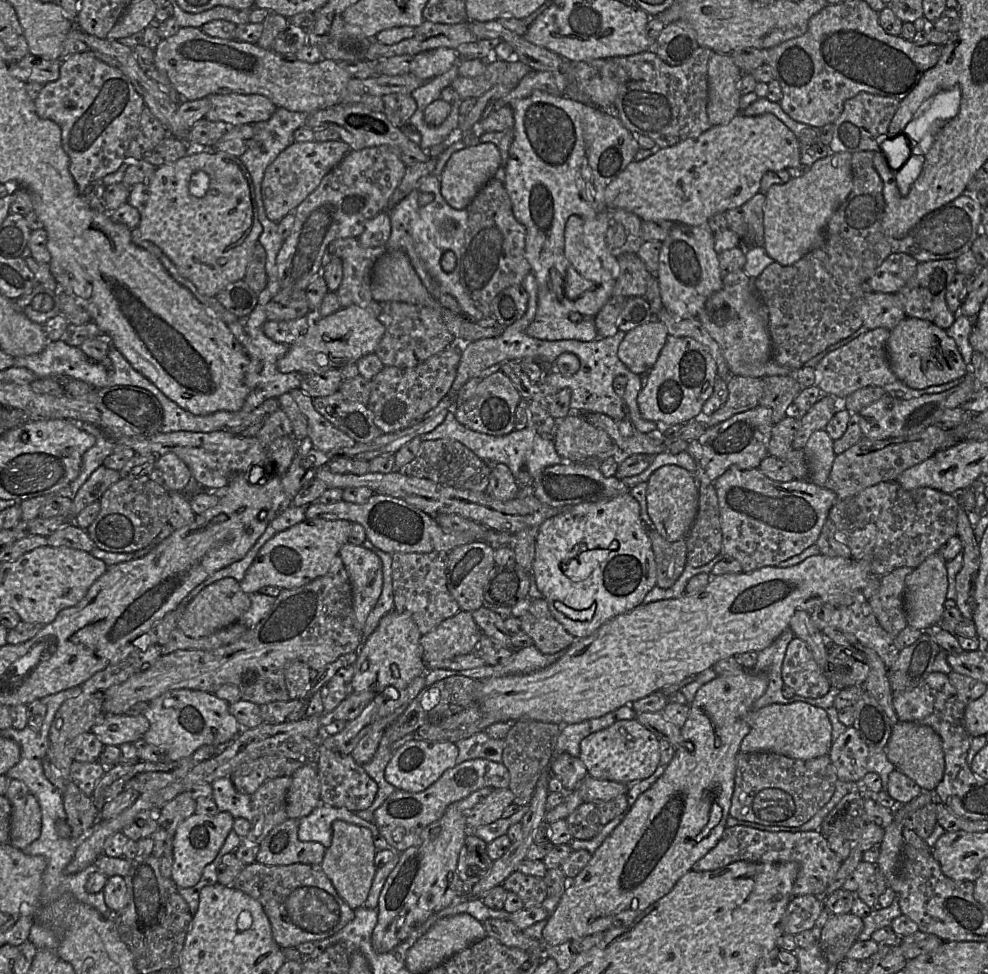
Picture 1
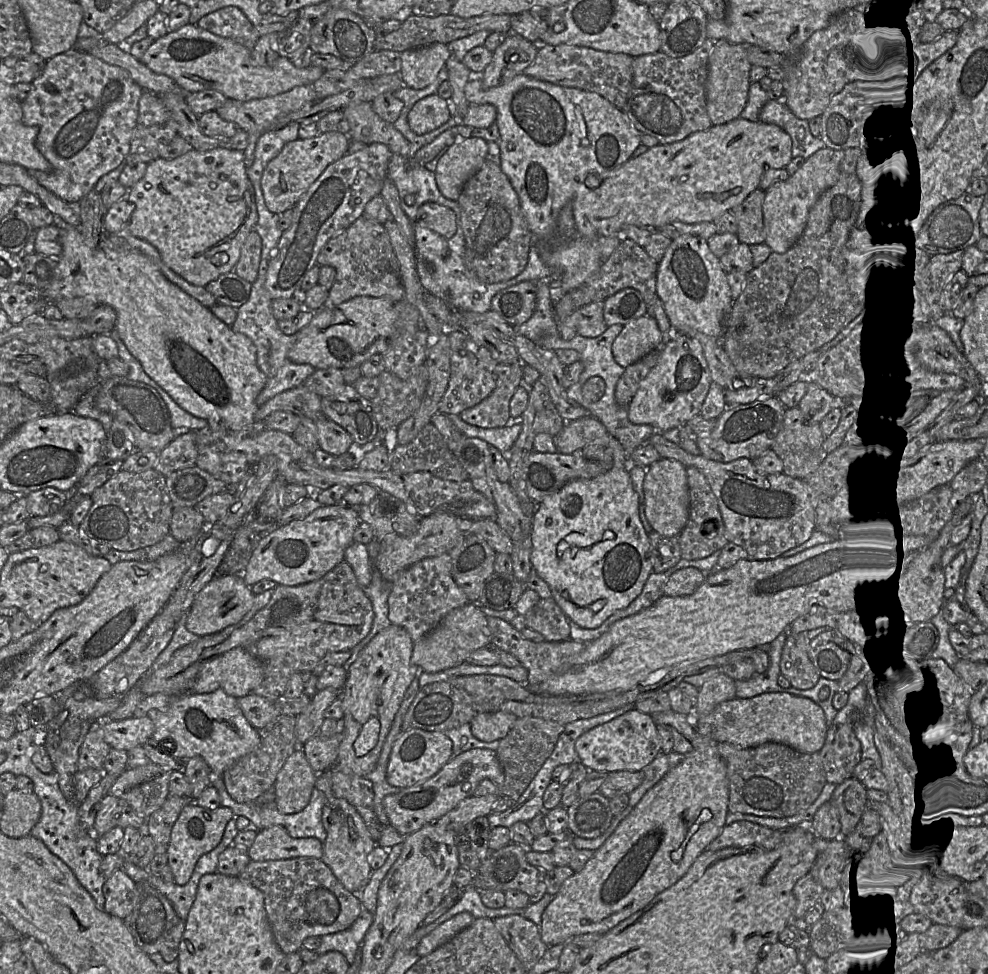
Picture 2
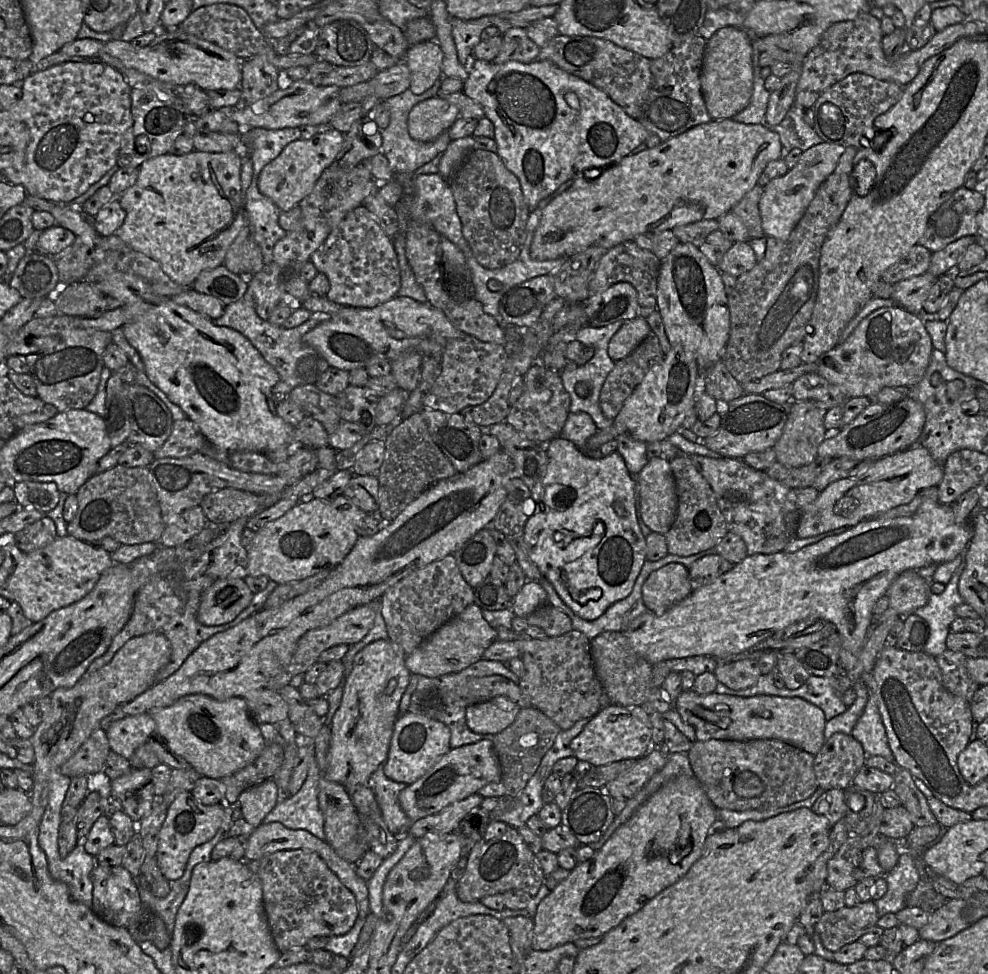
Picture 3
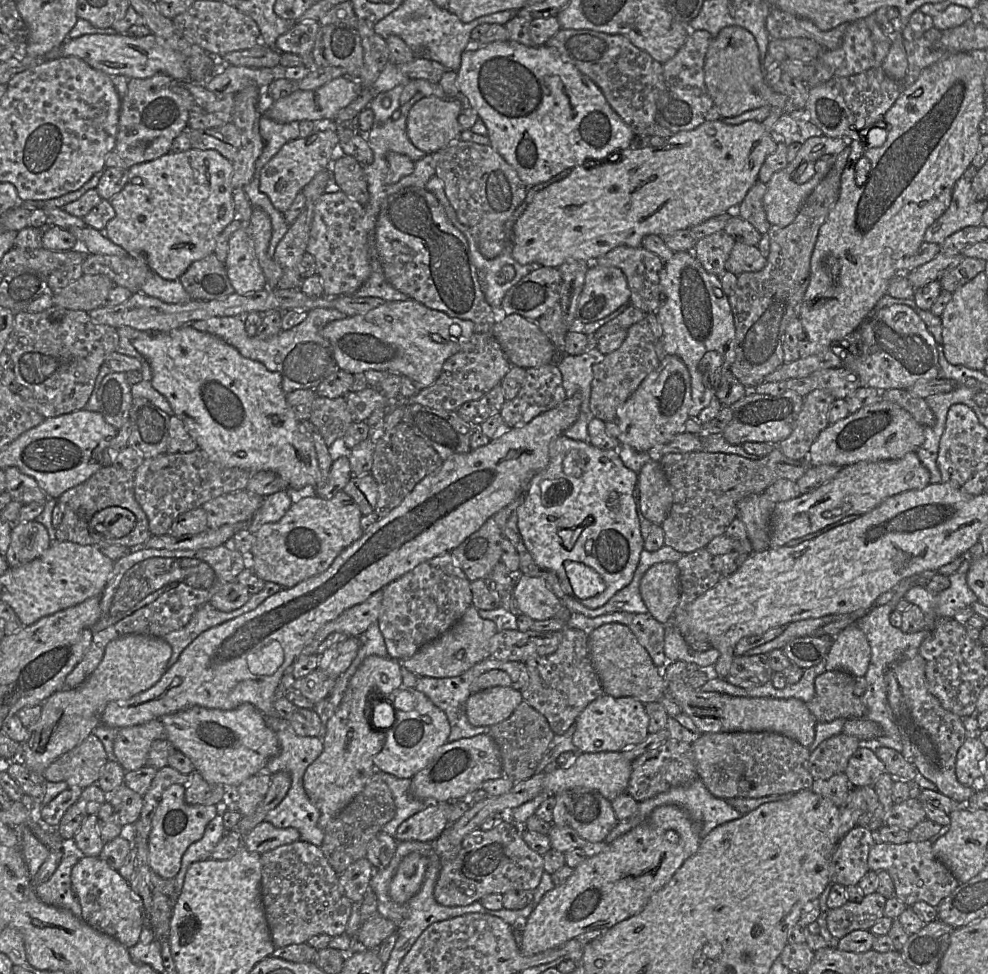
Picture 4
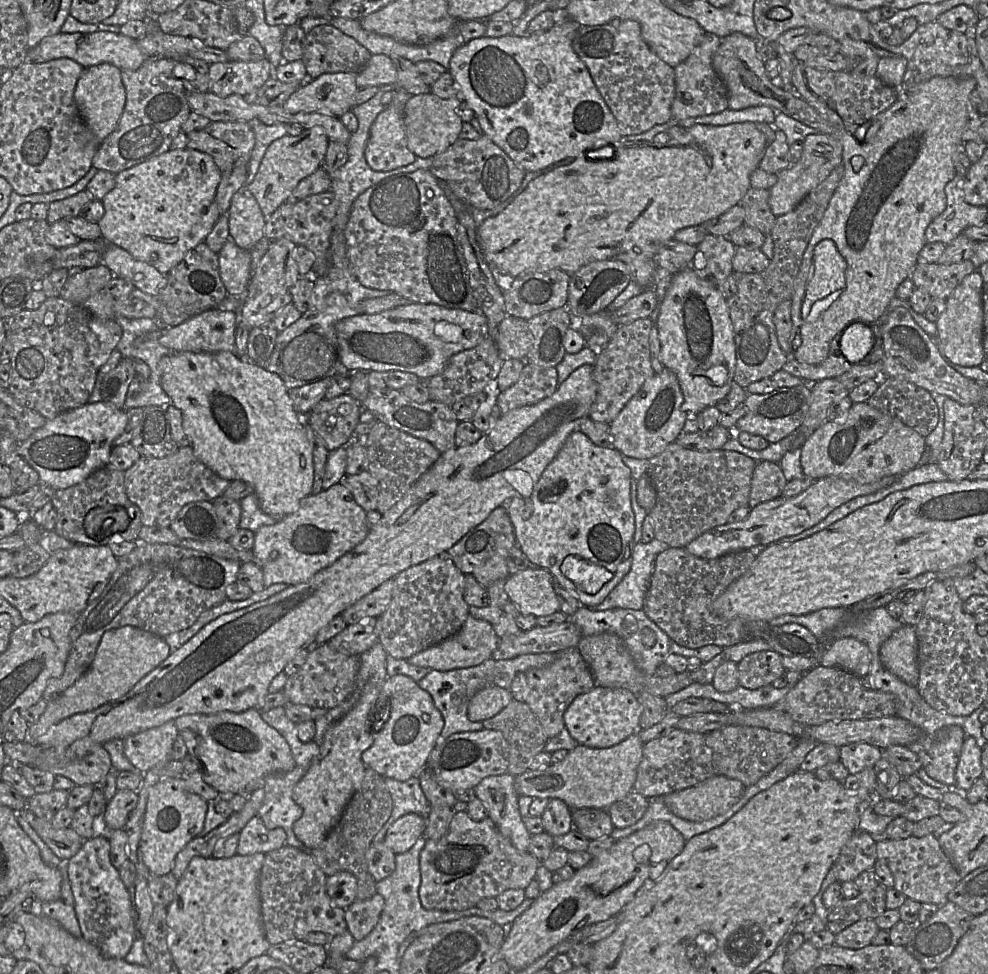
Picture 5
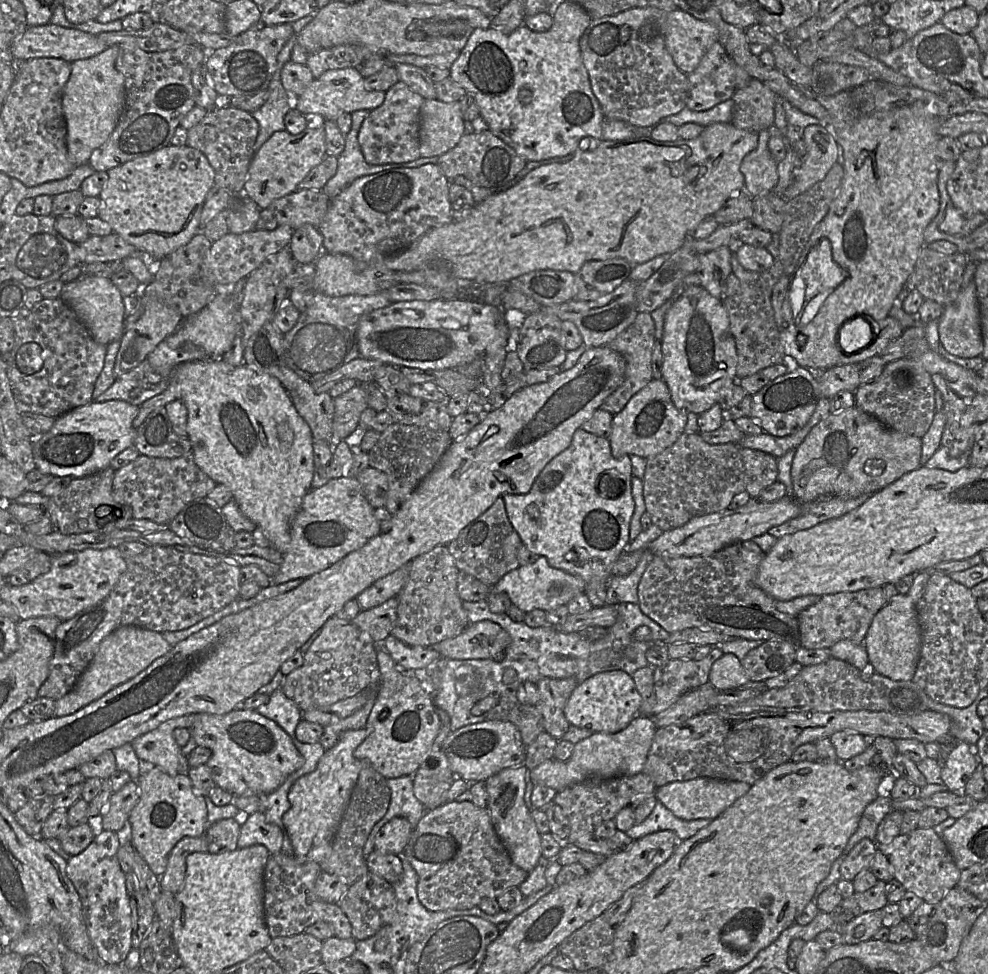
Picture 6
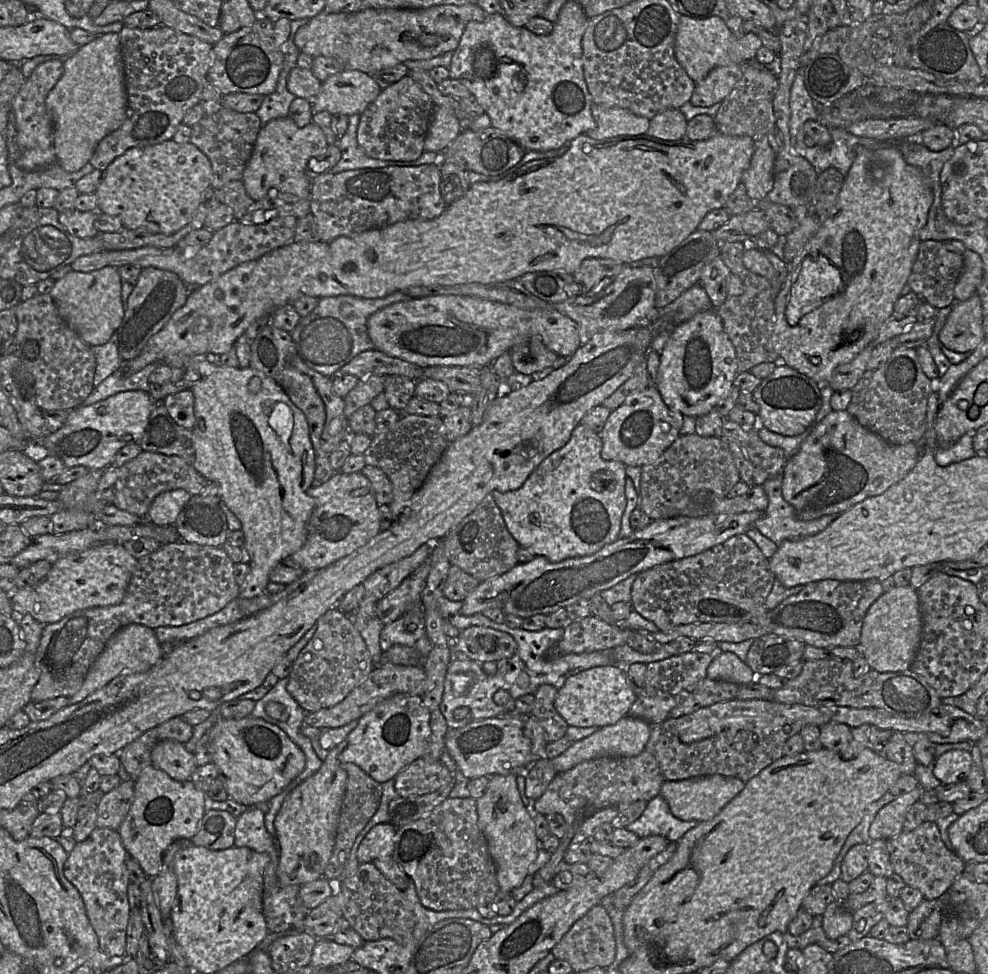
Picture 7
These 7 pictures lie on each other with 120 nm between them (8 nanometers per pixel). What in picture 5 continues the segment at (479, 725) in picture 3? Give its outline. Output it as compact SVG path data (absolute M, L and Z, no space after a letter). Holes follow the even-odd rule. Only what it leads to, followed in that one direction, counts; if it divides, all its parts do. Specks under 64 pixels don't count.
M490 685L479 690L468 705L468 718L482 722L500 713L513 699L510 689Z

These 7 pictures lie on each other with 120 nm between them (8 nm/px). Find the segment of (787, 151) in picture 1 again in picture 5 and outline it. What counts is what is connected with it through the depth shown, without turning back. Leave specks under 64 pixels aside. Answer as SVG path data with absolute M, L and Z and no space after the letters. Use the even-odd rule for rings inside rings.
M742 122L742 123L732 123L732 124L728 124L728 125L722 125L722 126L695 124L691 127L689 127L683 136L675 138L675 139L670 139L666 143L655 143L652 140L651 141L631 141L631 140L624 140L624 138L622 138L622 140L620 142L615 143L615 144L608 144L608 145L613 147L612 149L609 149L608 151L605 152L605 154L607 152L609 152L608 159L596 158L596 157L593 157L593 155L591 155L591 154L589 155L590 156L590 158L589 158L586 156L585 153L581 153L577 158L575 158L569 164L556 167L554 169L551 169L548 172L540 174L539 176L534 178L527 185L525 190L523 190L520 194L515 196L503 210L501 210L500 212L498 212L495 215L492 215L492 216L486 218L477 227L478 245L481 249L481 252L482 252L485 260L494 270L496 270L499 273L506 273L506 274L512 275L513 277L516 277L520 274L526 274L526 273L530 273L530 272L544 272L544 271L548 271L548 270L551 270L554 268L559 268L562 271L567 272L569 275L571 275L574 272L576 272L579 268L581 268L583 265L586 265L586 264L594 262L594 261L612 259L613 257L615 257L616 255L618 255L620 253L625 253L625 252L628 252L631 250L634 250L634 252L637 253L638 255L644 255L645 257L654 258L659 247L662 244L664 244L665 242L674 239L674 235L676 234L677 231L679 231L683 228L686 228L686 227L701 225L710 219L720 216L721 214L726 212L728 209L730 209L731 207L733 207L741 202L742 198L744 197L746 192L751 187L750 186L751 174L753 173L754 170L756 170L759 167L759 164L760 164L761 160L763 159L763 156L764 156L765 150L768 146L768 143L766 141L765 135L760 130L758 130L755 123Z

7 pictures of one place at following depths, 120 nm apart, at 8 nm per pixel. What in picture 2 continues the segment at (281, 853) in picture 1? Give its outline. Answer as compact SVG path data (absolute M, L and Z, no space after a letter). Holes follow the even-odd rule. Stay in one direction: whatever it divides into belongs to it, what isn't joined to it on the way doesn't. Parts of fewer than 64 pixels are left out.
M274 825L258 831L248 855L253 862L310 857L322 860L323 843L317 838L293 838L287 830Z

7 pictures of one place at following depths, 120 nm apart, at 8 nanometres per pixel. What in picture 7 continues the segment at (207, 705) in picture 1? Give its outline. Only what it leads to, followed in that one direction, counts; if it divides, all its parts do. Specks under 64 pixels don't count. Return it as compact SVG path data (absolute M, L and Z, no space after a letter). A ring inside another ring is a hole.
M251 715L242 719L220 717L210 729L213 744L212 762L218 767L218 777L224 782L229 798L246 807L268 802L288 786L306 767L306 756L277 725Z

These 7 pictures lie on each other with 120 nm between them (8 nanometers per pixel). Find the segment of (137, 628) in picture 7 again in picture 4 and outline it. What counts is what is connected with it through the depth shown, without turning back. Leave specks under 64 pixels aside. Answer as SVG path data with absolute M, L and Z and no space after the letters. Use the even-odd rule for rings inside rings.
M129 634L110 641L102 661L82 684L63 688L42 703L39 720L28 727L22 762L30 770L44 775L52 762L79 745L102 724L101 716L109 702L129 699L154 686L168 669L171 655L172 647L163 637Z

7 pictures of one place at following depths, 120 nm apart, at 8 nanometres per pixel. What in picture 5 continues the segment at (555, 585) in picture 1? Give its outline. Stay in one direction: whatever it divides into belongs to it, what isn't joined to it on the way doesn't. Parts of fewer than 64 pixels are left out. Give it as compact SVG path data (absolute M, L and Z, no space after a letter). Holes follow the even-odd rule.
M574 430L531 495L506 503L516 543L531 564L548 570L587 607L602 603L631 569L635 545L632 476L622 456L613 446L597 446L581 430Z

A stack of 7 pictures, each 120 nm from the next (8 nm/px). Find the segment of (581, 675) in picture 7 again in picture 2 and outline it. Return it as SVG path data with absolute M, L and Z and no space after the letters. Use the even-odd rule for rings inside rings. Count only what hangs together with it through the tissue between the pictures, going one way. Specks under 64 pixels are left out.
M635 707L609 722L598 725L582 734L576 740L575 750L578 754L578 761L590 771L606 773L618 771L637 772L643 771L661 753L661 740L651 715L640 712Z

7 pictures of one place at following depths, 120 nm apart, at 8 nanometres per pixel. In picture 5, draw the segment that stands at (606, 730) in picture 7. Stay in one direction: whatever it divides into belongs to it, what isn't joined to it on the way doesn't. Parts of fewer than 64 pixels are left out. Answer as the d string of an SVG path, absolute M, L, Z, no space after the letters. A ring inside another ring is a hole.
M638 733L608 748L579 744L562 761L551 763L545 769L528 769L516 776L515 790L519 796L561 799L570 809L596 808L608 812L614 802L633 790L643 747Z

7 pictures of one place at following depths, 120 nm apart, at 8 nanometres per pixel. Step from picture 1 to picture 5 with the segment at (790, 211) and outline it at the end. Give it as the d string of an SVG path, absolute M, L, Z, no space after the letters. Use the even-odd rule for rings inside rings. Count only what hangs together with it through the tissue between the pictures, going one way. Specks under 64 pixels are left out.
M824 133L808 135L804 140L804 148L799 161L780 171L777 174L776 184L769 190L768 203L772 213L778 217L792 211L810 191L815 189L842 163L842 153L842 144L830 135Z

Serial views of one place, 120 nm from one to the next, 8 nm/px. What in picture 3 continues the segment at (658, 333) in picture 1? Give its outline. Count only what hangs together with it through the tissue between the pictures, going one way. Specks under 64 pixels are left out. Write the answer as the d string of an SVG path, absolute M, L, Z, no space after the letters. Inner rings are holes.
M635 317L626 320L609 342L609 357L615 362L627 357L650 332L651 327L646 318Z

